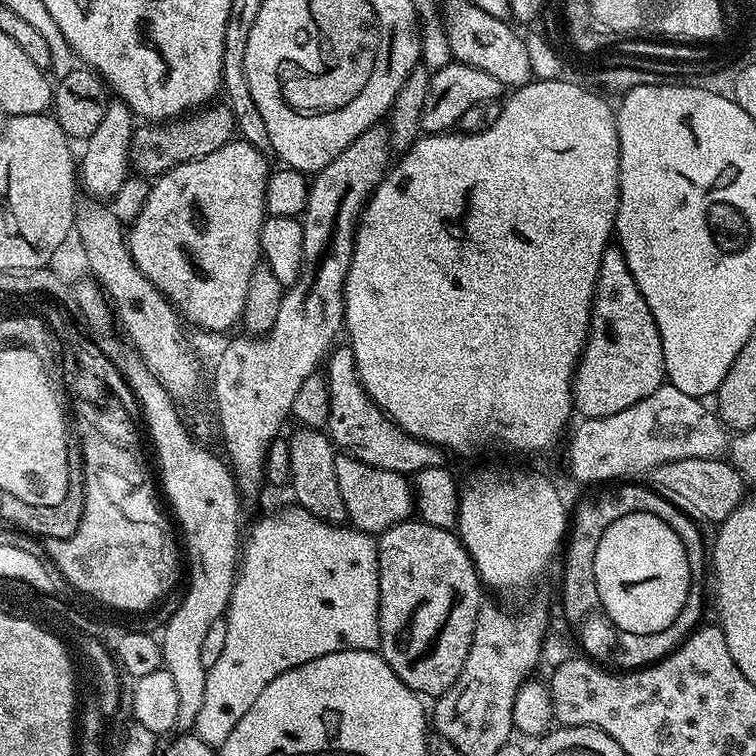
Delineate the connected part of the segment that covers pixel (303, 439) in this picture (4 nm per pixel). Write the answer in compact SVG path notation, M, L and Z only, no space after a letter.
M300 426L295 430L297 432L293 436L287 437L289 448L287 479L290 481L293 498L301 504L304 512L314 514L328 524L343 525L348 520L348 515L338 491L338 477L334 475L334 462L338 455L336 445L321 429Z

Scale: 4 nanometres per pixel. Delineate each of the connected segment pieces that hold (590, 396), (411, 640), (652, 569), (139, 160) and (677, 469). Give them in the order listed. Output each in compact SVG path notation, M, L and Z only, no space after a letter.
M610 246L602 254L588 340L572 378L575 411L584 418L617 414L654 394L665 380L662 338L654 314L650 314L650 306L646 306L646 298L642 298L642 290L638 290L638 282L634 282L622 250Z
M419 518L403 520L394 526L390 526L385 532L379 533L376 540L376 557L380 571L378 578L378 590L380 591L380 642L378 651L384 657L384 661L394 670L394 674L398 674L398 678L402 678L402 682L406 682L406 686L411 688L413 692L424 698L429 698L428 696L439 698L446 690L450 690L450 686L454 686L454 682L462 670L462 662L466 662L466 654L470 650L478 610L482 603L482 597L480 597L482 581L480 575L476 572L476 564L470 558L466 546L460 541L459 535L453 529L430 526Z
M626 512L618 522L608 527L598 542L598 554L594 554L594 582L598 598L602 598L602 606L614 626L630 630L630 634L654 634L658 630L666 630L666 626L685 611L684 604L689 603L688 591L694 578L678 534L674 534L662 518L645 512Z
M213 102L187 113L186 118L144 127L148 128L137 127L133 131L128 158L131 171L145 178L155 178L163 172L169 172L174 166L197 160L206 154L214 154L214 150L229 144L238 132L234 114L224 102Z
M682 458L678 462L659 464L650 473L651 483L674 504L681 505L688 517L697 522L709 520L719 525L745 499L746 481L727 459Z

